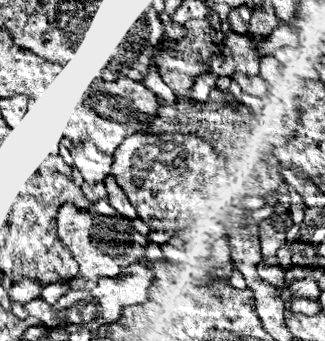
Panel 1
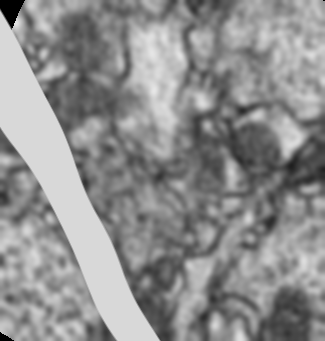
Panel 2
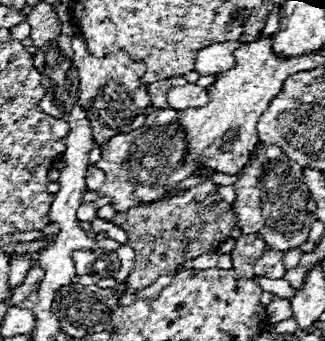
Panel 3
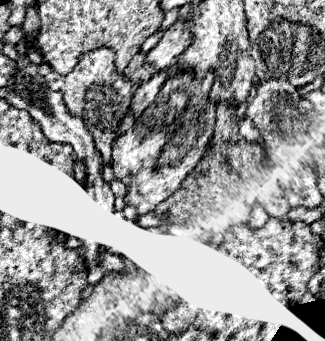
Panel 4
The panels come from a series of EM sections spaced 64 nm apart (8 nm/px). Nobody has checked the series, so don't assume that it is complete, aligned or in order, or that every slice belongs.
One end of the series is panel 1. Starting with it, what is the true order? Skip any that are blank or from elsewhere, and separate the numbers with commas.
1, 4, 3, 2

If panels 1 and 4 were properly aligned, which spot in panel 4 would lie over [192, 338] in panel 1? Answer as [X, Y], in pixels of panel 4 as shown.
[23, 263]

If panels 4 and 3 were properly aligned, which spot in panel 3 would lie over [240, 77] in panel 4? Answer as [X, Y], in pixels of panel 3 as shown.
[245, 143]

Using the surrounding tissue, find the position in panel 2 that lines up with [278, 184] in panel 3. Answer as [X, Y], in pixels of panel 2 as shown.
[78, 98]

